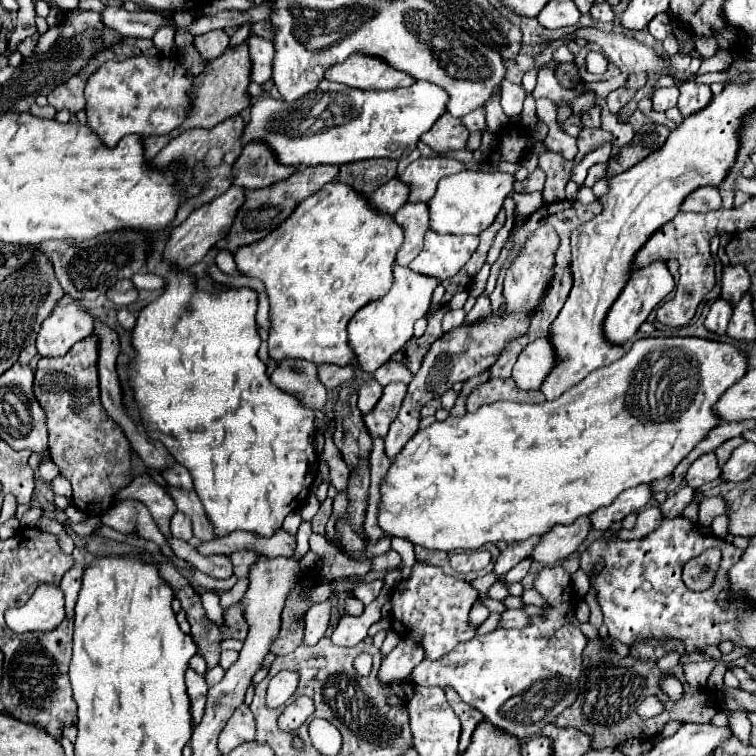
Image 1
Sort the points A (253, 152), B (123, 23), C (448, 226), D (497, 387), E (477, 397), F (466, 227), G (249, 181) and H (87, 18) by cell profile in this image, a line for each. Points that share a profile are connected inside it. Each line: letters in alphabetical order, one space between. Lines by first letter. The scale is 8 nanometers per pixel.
A G
B
C F
D E
H

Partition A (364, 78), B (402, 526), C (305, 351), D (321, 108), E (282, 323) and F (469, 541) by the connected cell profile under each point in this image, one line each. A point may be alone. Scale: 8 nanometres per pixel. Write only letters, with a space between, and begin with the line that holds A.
A
B F
C E
D

